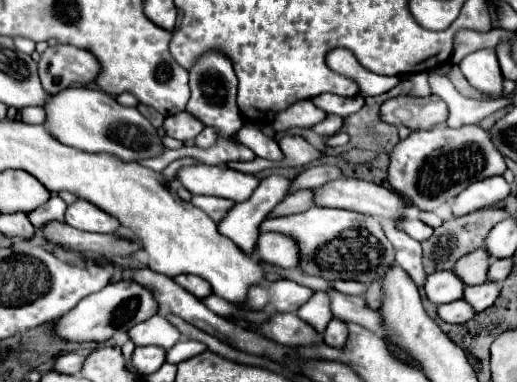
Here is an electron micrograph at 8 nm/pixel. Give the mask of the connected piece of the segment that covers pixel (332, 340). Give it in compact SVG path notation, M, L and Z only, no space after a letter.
M333 318L329 322L323 338L325 338L327 346L345 346L345 342L347 342L347 326L345 326L345 322Z

